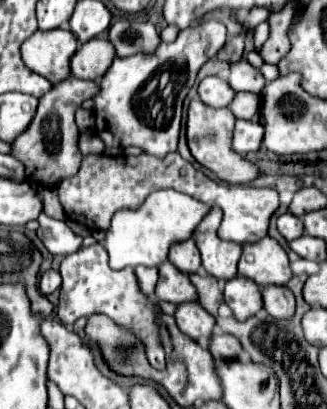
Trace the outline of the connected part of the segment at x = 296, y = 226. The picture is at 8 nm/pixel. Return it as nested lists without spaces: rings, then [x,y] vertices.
[[[290,212],[278,216],[276,226],[278,226],[278,232],[280,232],[288,242],[304,234],[304,224],[302,224],[302,220],[300,220],[298,216],[290,214]]]

